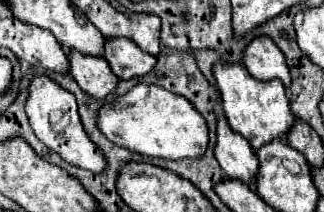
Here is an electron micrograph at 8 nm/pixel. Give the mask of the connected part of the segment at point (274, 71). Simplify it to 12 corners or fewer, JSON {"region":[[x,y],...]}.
{"region":[[264,35],[246,47],[244,67],[258,81],[290,87],[282,51]]}

